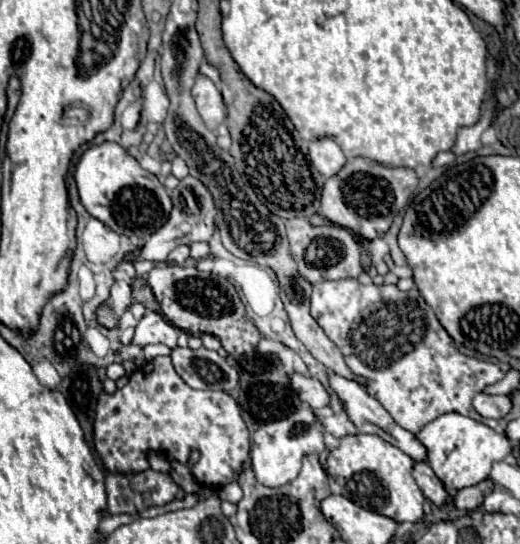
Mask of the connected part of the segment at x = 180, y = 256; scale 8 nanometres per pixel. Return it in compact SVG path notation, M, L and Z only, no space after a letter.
M177 246L171 254L169 254L169 262L171 264L185 264L189 258L189 246Z

